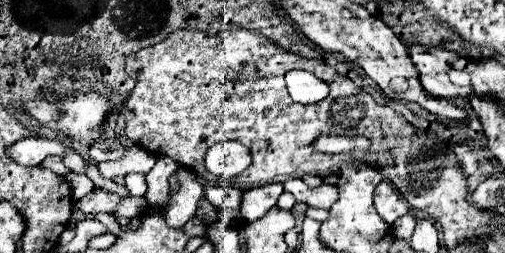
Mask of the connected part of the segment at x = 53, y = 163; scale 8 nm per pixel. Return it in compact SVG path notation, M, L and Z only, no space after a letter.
M47 156L43 162L41 162L43 168L49 168L51 172L59 174L59 176L67 176L69 174L69 168L65 168L65 164L61 162L59 156Z

